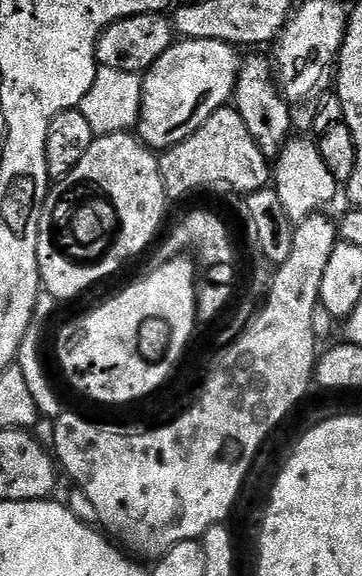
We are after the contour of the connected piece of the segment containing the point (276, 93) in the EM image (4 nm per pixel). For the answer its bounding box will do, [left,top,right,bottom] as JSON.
[232,52,293,160]

